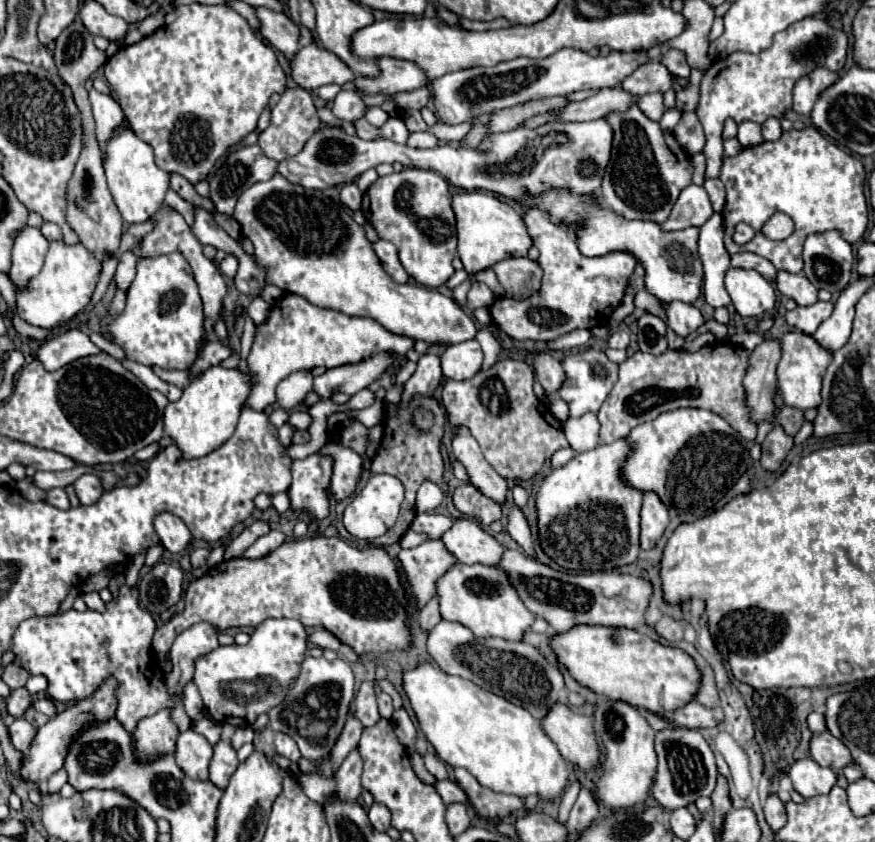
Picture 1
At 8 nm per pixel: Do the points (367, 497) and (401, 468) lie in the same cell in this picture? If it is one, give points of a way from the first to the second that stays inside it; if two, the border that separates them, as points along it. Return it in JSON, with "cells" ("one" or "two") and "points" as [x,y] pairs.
{"cells":"two","points":[[355,492],[361,491],[367,485],[371,475],[392,475],[399,479],[404,487],[404,501],[402,502],[396,523],[385,535],[369,542]]}

